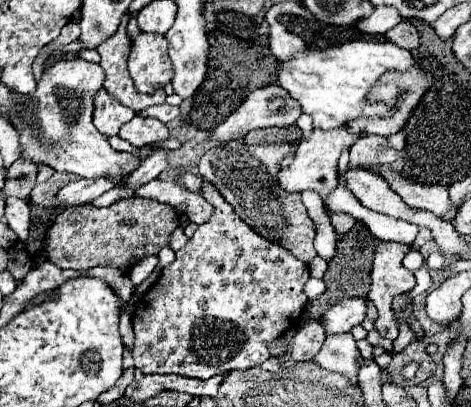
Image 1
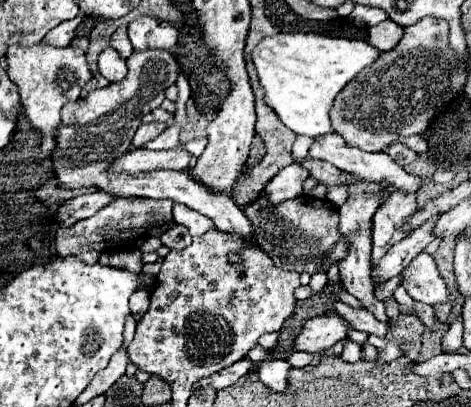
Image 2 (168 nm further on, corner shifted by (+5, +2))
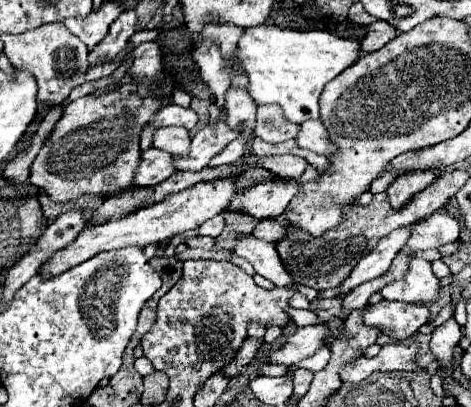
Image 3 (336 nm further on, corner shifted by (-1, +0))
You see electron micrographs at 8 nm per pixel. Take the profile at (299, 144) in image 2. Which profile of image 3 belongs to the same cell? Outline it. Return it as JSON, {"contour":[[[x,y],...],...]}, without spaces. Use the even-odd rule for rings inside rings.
{"contour":[[[277,104],[258,107],[256,136],[266,142],[284,142],[298,136],[298,126],[284,120],[282,109]]]}

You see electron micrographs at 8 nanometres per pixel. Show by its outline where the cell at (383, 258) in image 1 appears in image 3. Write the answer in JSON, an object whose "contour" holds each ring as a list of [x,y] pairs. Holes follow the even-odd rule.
{"contour":[[[422,170],[418,174],[406,174],[406,178],[398,178],[398,182],[392,182],[386,190],[390,206],[396,210],[404,208],[418,192],[428,188],[434,182],[434,178],[436,178],[434,170],[430,170],[430,172]]]}

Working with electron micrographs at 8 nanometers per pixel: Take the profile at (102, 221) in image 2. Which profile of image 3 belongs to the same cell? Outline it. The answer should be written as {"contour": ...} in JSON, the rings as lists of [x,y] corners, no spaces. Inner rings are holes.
{"contour":[[[142,188],[142,190],[130,190],[126,194],[118,194],[118,196],[110,196],[104,200],[104,204],[94,210],[94,222],[90,222],[92,226],[110,222],[110,220],[120,220],[130,216],[132,212],[140,210],[142,204],[146,204],[152,198],[154,190],[152,188]]]}

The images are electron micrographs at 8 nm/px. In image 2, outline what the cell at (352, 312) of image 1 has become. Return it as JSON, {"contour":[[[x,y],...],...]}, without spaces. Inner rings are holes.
{"contour":[[[330,312],[330,316],[316,316],[308,320],[300,330],[300,334],[296,336],[294,350],[308,354],[314,354],[318,350],[328,350],[346,336],[348,326],[350,324],[336,312]]]}

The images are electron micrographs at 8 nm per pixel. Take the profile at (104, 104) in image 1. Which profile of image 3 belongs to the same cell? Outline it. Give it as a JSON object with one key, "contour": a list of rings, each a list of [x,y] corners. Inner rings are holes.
{"contour":[[[126,10],[122,12],[110,26],[106,38],[94,46],[94,50],[90,50],[88,54],[88,62],[90,66],[100,66],[106,62],[112,62],[128,44],[128,38],[134,34],[136,26],[136,12],[134,10]]]}

